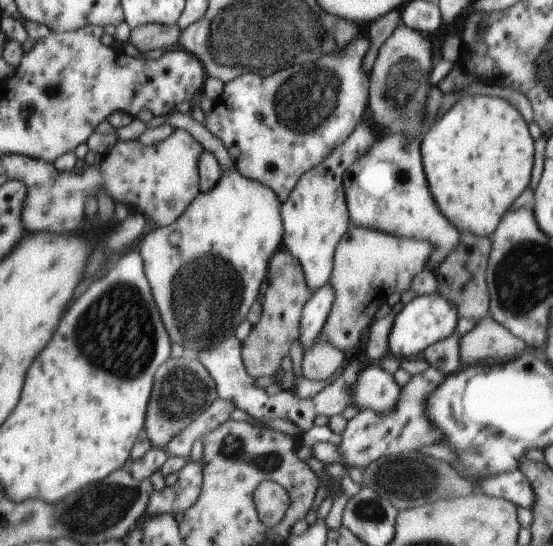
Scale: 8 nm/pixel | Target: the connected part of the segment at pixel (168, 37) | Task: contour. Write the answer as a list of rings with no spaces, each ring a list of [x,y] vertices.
[[[146,24],[131,30],[128,42],[138,49],[140,53],[153,50],[168,50],[176,42],[179,42],[181,35],[180,26],[162,26],[162,24]]]

